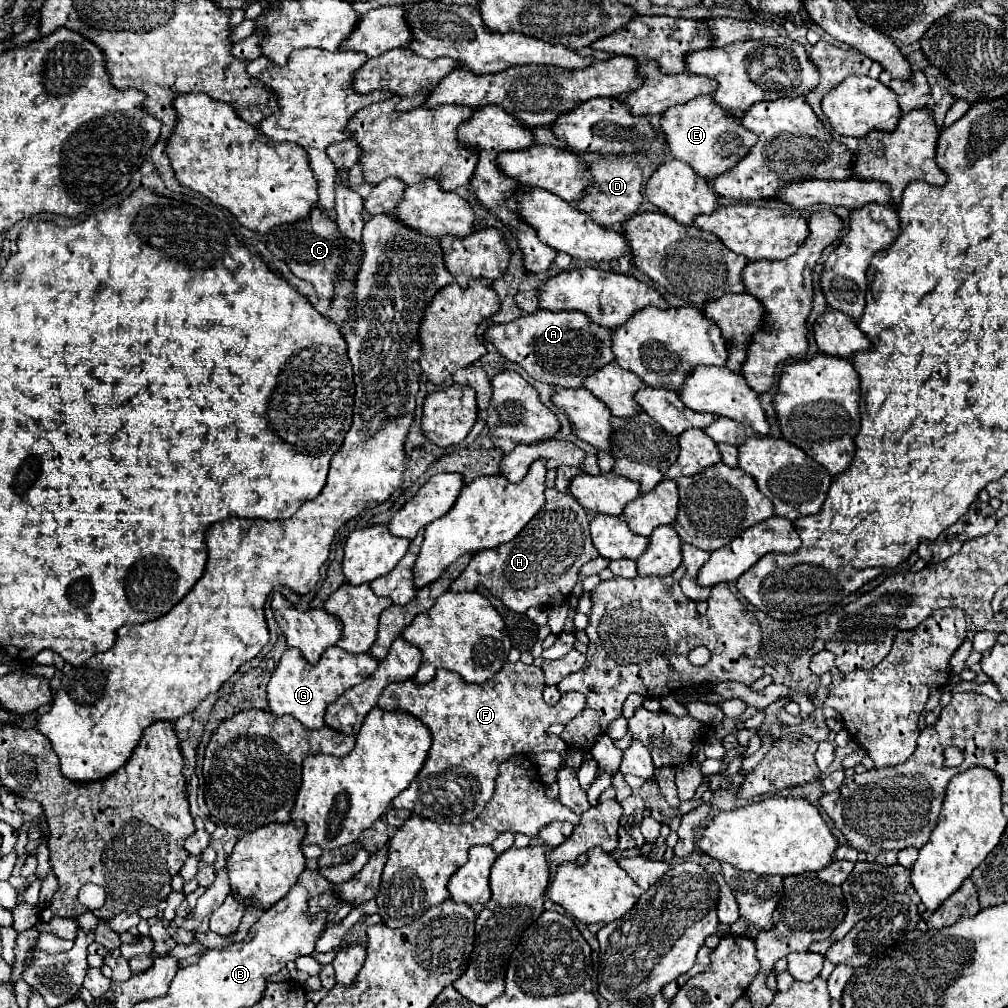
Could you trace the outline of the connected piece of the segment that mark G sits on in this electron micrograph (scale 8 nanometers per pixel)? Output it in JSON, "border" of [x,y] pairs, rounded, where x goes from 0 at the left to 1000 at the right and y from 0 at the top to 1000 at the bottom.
{"border":[[[335,640],[325,642],[313,660],[306,660],[302,652],[298,652],[298,644],[284,644],[264,684],[268,705],[272,709],[290,709],[302,721],[317,723],[321,721],[323,701],[333,695],[343,684],[365,674],[373,662],[375,654],[369,652],[369,648],[341,648],[341,644]]]}

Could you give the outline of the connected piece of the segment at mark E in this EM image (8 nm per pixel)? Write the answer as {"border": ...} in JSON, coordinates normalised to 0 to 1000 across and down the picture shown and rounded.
{"border":[[[696,94],[688,100],[683,100],[681,104],[673,104],[669,108],[659,110],[657,130],[665,144],[665,152],[671,158],[683,162],[698,178],[714,176],[722,168],[730,166],[732,160],[736,160],[738,154],[746,150],[752,138],[750,132],[738,128],[736,120],[730,114],[722,112],[720,108],[714,108],[714,104],[706,100],[706,94]]]}

